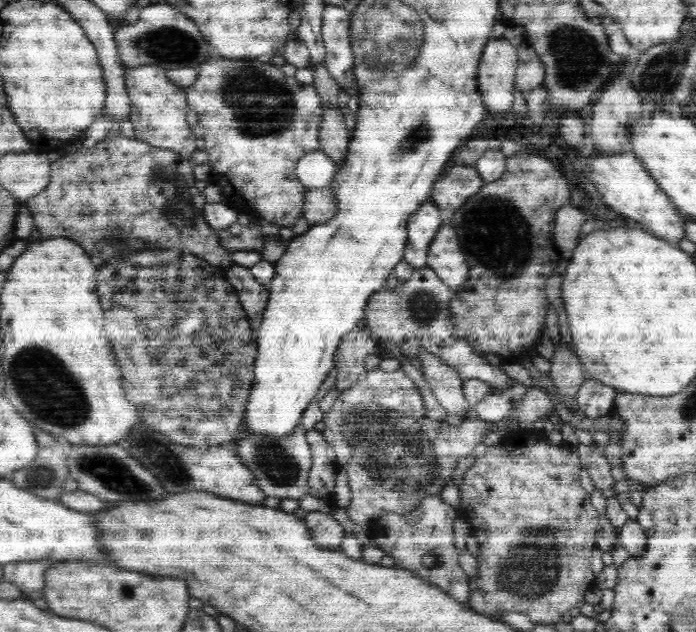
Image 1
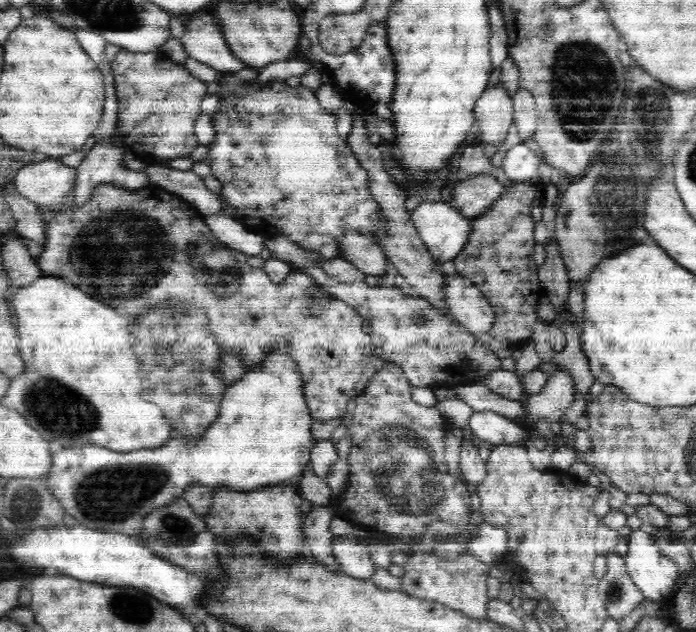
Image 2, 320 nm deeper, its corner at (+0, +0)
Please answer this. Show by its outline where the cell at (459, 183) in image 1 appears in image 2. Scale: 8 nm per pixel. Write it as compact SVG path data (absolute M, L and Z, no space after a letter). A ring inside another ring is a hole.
M488 174L474 175L465 181L458 181L453 188L453 204L460 214L476 218L504 194L505 186L496 177Z

